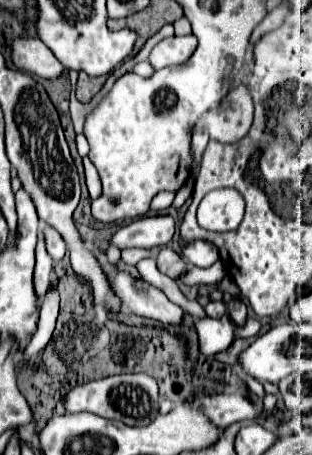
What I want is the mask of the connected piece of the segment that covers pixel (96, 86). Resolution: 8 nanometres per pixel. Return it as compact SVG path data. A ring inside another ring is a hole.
M79 73L79 81L77 81L77 99L81 103L89 103L89 99L101 89L101 85L105 83L105 77L91 77L87 73Z

